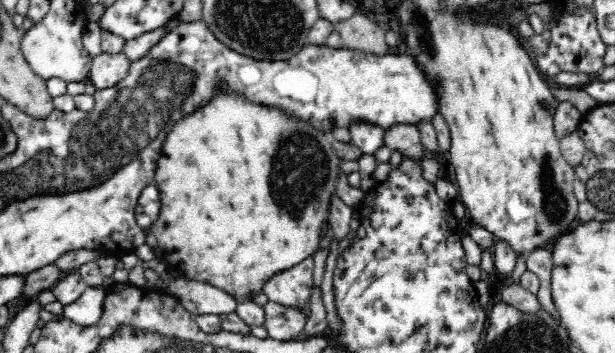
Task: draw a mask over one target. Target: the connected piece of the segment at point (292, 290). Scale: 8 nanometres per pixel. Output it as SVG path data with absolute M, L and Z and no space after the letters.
M308 256L291 269L273 274L263 285L261 292L269 301L283 306L306 310L312 289L314 257Z

